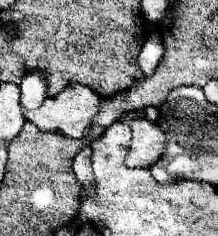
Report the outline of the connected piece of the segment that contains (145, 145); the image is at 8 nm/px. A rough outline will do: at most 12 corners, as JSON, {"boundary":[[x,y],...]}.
{"boundary":[[126,113],[132,129],[126,163],[152,167],[164,155],[158,123]]}

